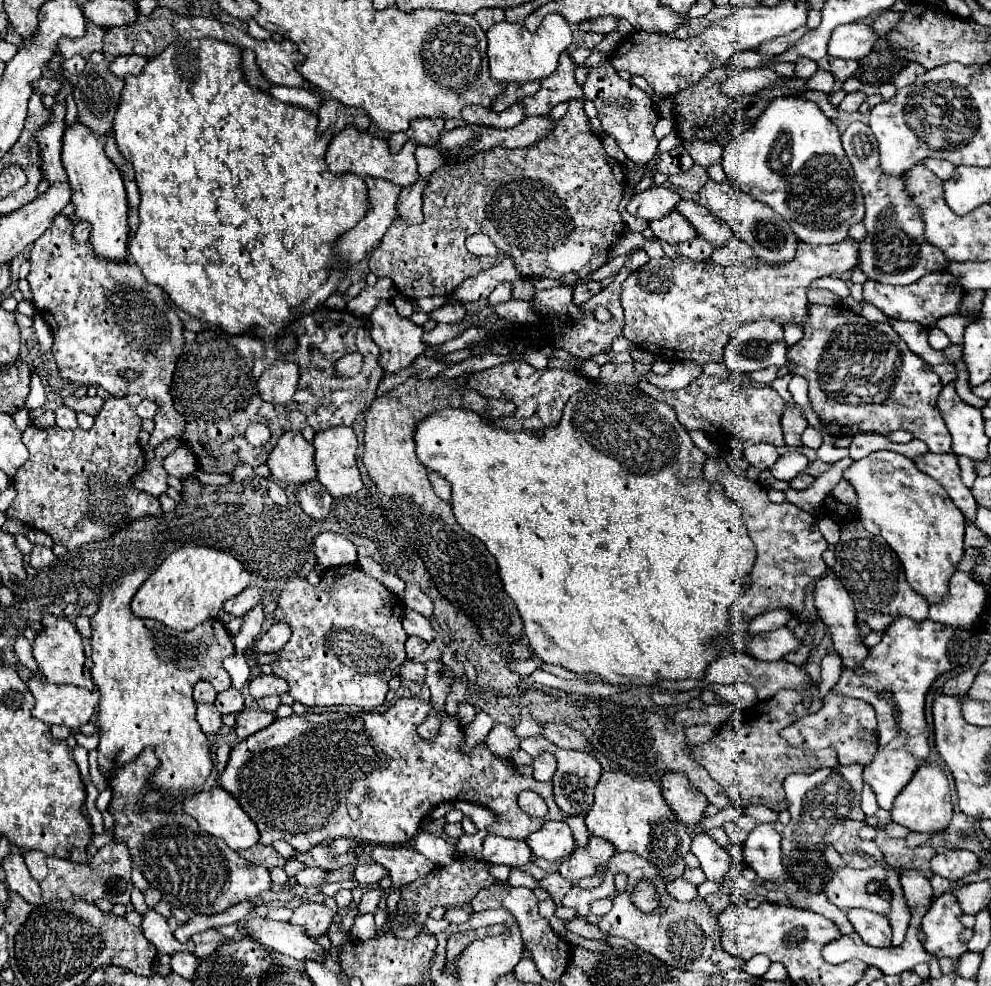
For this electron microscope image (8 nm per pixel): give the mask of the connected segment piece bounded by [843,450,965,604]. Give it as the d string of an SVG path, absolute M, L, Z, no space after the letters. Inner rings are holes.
M887 450L855 460L843 472L843 480L855 488L863 528L875 536L883 536L897 552L907 582L915 592L923 594L931 604L939 602L947 594L949 578L965 552L965 518L943 486L923 474L913 460Z

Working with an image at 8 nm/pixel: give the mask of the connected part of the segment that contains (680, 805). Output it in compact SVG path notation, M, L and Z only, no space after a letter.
M665 772L665 776L661 776L661 788L663 798L667 800L671 810L683 820L685 826L699 824L709 802L703 792L699 792L685 778L683 772Z

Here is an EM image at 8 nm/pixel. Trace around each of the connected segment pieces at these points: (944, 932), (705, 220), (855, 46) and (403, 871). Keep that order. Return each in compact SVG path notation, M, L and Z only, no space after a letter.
M947 892L931 904L931 910L923 916L923 932L927 936L925 950L935 958L959 958L967 952L967 946L959 942L963 924L959 922L961 908L953 892Z
M681 200L677 210L693 224L693 228L697 230L697 236L707 240L715 248L723 248L731 242L733 232L729 230L729 226L721 218L713 216L707 208L701 208L697 202Z
M859 22L843 24L831 32L831 38L827 42L827 52L829 56L835 56L835 58L861 60L873 50L877 40L879 36L875 36L871 26L865 26Z
M373 846L373 860L387 868L391 878L391 890L401 888L409 882L415 882L417 878L429 874L435 864L429 862L425 856L421 856L413 848L385 848L385 846Z

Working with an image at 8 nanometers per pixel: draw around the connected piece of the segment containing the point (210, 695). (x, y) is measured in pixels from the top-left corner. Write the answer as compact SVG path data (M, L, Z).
M205 680L197 682L195 688L193 688L193 700L195 700L195 702L213 704L213 702L215 702L215 696L217 696L217 690L215 690L209 682L205 682Z

